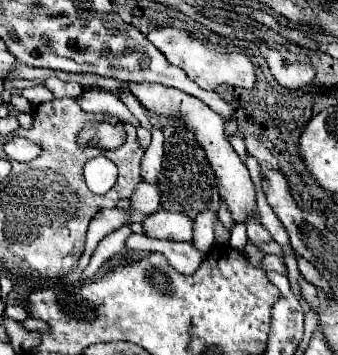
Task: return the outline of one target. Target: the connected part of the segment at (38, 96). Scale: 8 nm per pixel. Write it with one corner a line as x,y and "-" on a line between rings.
35,86
20,90
21,95
31,102
33,106
39,106
43,102
51,102
53,100
53,94
45,86

